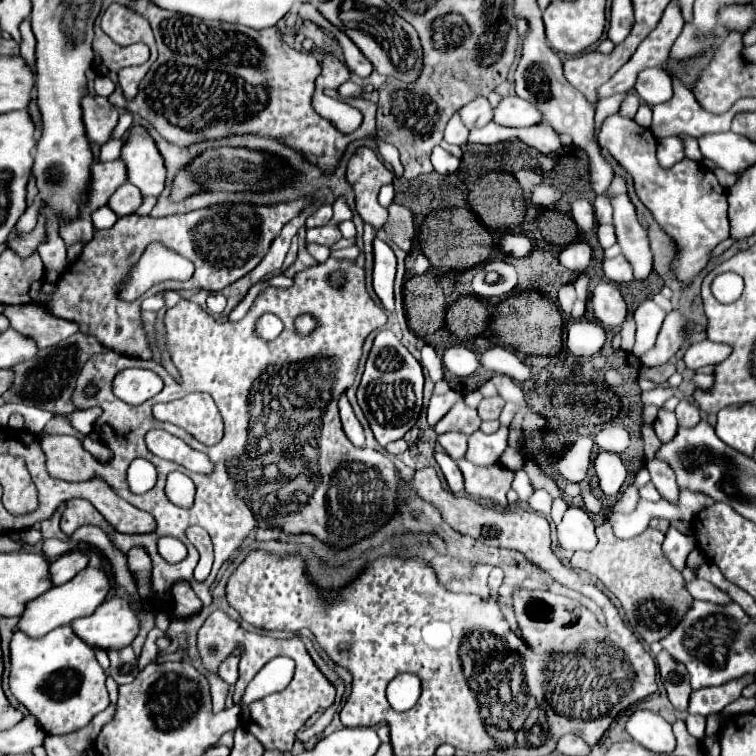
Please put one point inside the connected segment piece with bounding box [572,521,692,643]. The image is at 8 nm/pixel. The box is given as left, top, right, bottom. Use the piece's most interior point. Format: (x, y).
(650, 590)

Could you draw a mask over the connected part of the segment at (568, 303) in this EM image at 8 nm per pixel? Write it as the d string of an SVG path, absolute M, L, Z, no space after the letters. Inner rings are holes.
M572 285L560 287L560 291L558 291L558 305L560 305L560 309L566 315L570 315L570 311L572 311L572 301L574 301L574 289L572 289Z

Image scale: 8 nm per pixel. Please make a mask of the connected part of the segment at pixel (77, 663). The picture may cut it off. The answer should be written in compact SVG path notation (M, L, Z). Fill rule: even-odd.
M70 625L58 627L38 639L14 633L10 643L10 689L16 699L40 719L48 735L66 735L86 727L92 717L110 703L106 691L106 673L98 665L94 651Z

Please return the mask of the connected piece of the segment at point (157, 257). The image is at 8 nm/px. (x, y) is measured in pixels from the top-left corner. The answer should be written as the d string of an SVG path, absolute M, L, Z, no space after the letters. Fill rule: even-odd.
M154 241L142 253L138 265L130 269L130 275L118 293L122 300L131 302L160 279L188 279L192 273L194 265L188 259L174 253L160 241Z

